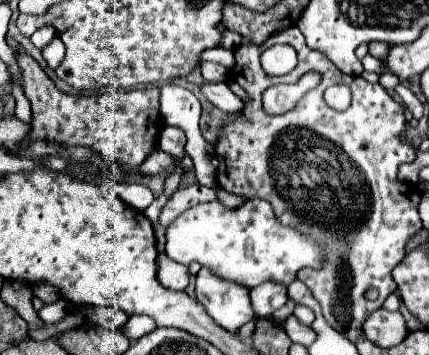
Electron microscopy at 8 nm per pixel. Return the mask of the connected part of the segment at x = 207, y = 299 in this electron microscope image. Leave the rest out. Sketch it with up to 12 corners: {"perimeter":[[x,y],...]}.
{"perimeter":[[197,272],[195,294],[229,332],[255,318],[249,288]]}

